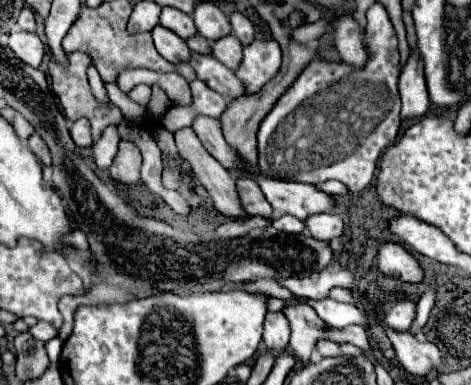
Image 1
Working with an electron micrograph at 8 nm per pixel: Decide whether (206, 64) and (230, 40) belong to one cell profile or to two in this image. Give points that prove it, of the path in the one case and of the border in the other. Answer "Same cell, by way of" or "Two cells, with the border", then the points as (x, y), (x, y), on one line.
Two cells, with the border (211, 54), (215, 58), (217, 58), (217, 60), (219, 60), (221, 64), (224, 64), (225, 66), (227, 66), (227, 68), (230, 68), (234, 71)

